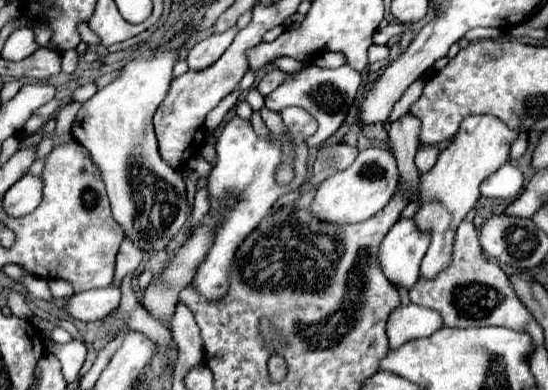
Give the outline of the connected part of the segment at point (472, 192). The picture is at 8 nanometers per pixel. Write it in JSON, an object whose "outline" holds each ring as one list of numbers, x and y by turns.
{"outline":[[468,116,458,130,458,136,446,150,440,152,432,170,420,176,420,208,414,214,414,224,422,234,430,236,430,246,420,264,420,276,426,280,436,278,450,266,452,246,456,230,466,214,476,206,480,198,480,184,508,162,510,146,518,138,518,132,510,130,494,116]]}

